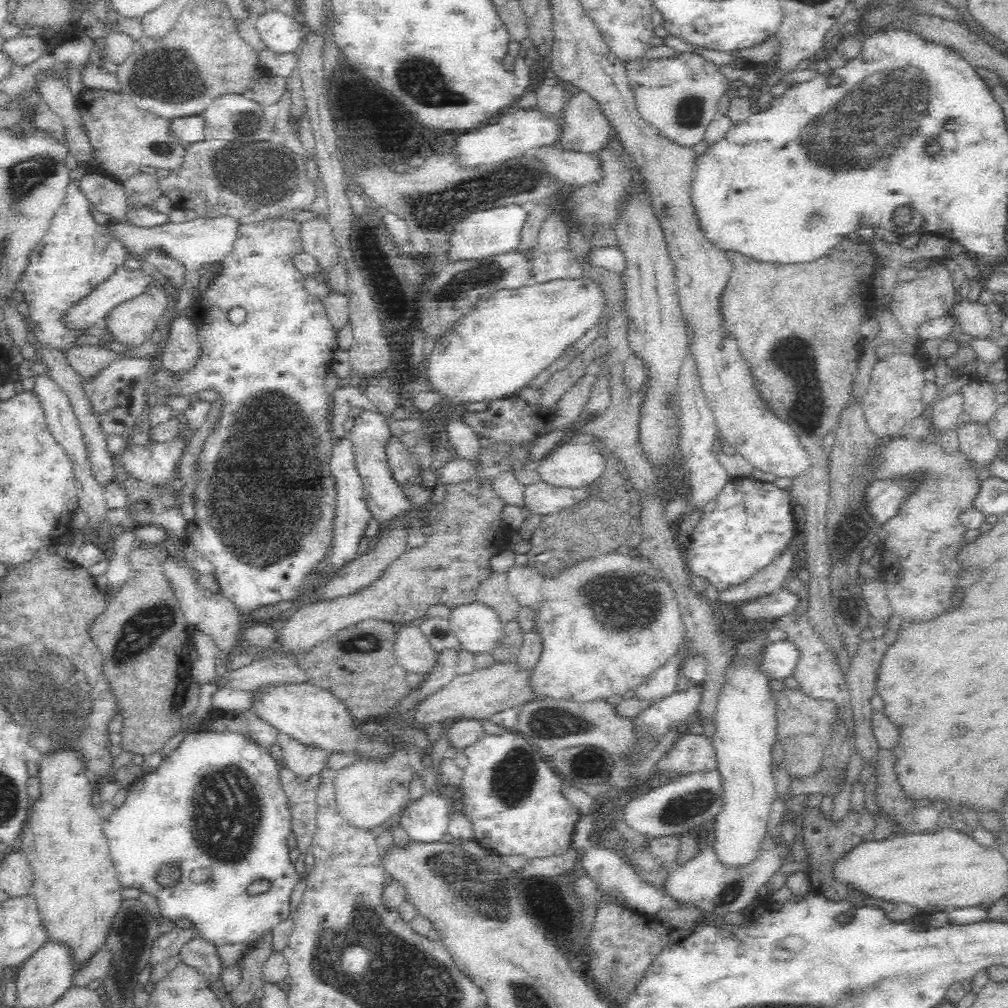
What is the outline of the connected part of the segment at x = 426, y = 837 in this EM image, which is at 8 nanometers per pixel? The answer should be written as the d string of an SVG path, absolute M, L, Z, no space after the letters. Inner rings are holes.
M428 792L404 811L401 827L415 843L445 840L451 805L448 795Z

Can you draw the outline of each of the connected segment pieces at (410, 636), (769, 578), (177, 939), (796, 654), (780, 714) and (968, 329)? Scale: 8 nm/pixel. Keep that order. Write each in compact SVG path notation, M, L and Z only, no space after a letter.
M417 623L401 625L395 658L407 670L427 677L442 660L444 652L434 649Z
M774 559L747 583L733 586L730 590L721 592L720 598L726 604L732 602L732 606L747 603L755 598L779 591L784 586L784 580L787 580L789 575L790 573L786 570L786 562L778 564Z
M194 923L188 926L188 928L178 928L175 926L170 932L159 935L154 940L149 961L156 965L171 956L178 955L181 948L185 947L187 942L200 937L201 932L202 930L195 926Z
M789 639L774 642L766 656L763 669L774 679L785 679L793 676L798 663L802 662L802 651L796 641Z
M787 687L786 690L774 691L772 694L779 700L779 711L776 712L776 740L783 745L783 766L790 777L815 775L831 739L831 726L837 717L837 705L833 700L812 698L798 689Z
M986 296L978 300L960 298L952 307L951 314L956 316L962 325L962 332L978 336L980 339L987 338L988 334L996 332L995 324L990 323L988 310L986 309Z

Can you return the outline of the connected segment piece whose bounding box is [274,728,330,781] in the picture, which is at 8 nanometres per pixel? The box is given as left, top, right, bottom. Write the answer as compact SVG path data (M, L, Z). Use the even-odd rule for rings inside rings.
M276 729L277 744L280 744L286 768L295 776L308 781L312 776L321 776L326 770L330 754L322 749L304 744L285 732Z

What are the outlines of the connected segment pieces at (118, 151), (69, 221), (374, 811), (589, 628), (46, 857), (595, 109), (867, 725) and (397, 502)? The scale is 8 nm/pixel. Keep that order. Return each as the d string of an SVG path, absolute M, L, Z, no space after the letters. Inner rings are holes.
M86 89L76 101L87 126L94 149L104 165L104 171L118 182L139 172L141 166L153 166L174 172L185 164L188 145L171 132L170 120L142 110L129 94L104 89Z
M77 183L70 184L62 203L50 227L30 250L28 264L18 274L13 286L14 291L24 295L23 300L28 305L32 335L67 356L71 350L81 347L80 338L88 329L73 326L69 310L110 278L118 267L124 267L132 254L114 224L98 224L94 220L94 215L90 214L91 203Z
M405 750L397 752L390 760L359 760L334 774L333 785L337 800L337 811L352 827L370 830L390 818L408 792L408 782L412 778L412 768Z
M618 552L608 553L607 555L600 554L588 559L588 561L584 561L577 567L572 567L564 576L560 576L560 578L554 580L550 579L549 581L542 579L538 573L534 572L534 569L530 569L526 565L514 565L504 573L506 575L508 590L515 597L518 605L529 605L538 612L535 622L540 627L542 635L544 635L544 652L542 652L542 658L537 663L538 666L533 674L536 696L560 696L560 698L580 700L580 702L582 700L594 700L594 698L608 698L612 694L625 696L622 692L626 692L632 686L636 689L642 682L645 682L648 674L660 668L671 655L674 655L678 651L678 648L685 641L685 627L681 621L678 603L674 598L674 591L644 559L638 559L638 556L625 555Z
M74 751L42 758L37 774L42 784L41 796L33 801L36 804L23 830L20 851L33 870L30 894L35 898L46 942L68 949L76 976L104 948L124 900L123 886L108 854L98 809L91 801L96 783L85 773L81 758Z
M587 90L574 94L561 115L563 134L559 148L598 154L607 149L609 120L600 101Z
M875 639L871 642L864 642L860 648L858 648L858 654L854 661L850 663L847 676L844 678L851 693L851 710L853 711L853 717L855 718L855 731L856 731L856 752L862 754L864 760L868 757L874 759L876 755L877 737L873 731L872 715L874 709L870 703L872 697L878 694L878 682L879 670L884 662L884 656L888 654L890 647L887 646L882 639Z
M363 407L362 412L354 417L354 427L349 432L348 441L354 455L354 468L360 477L360 486L364 493L366 504L371 510L371 516L380 524L392 520L410 510L410 503L402 495L400 484L394 476L387 455L388 443L392 440L389 422L374 408Z

